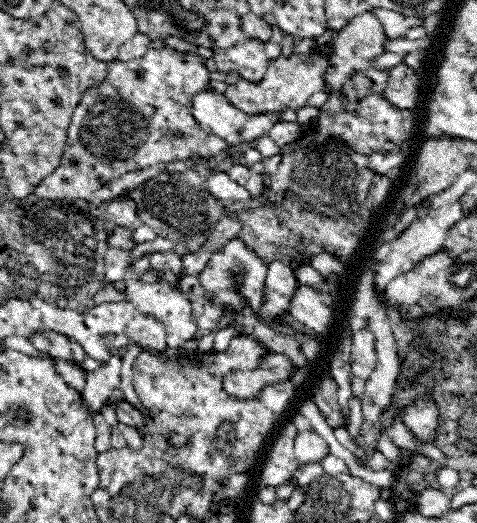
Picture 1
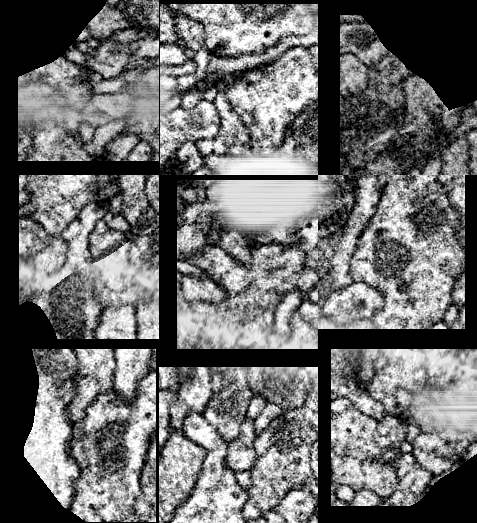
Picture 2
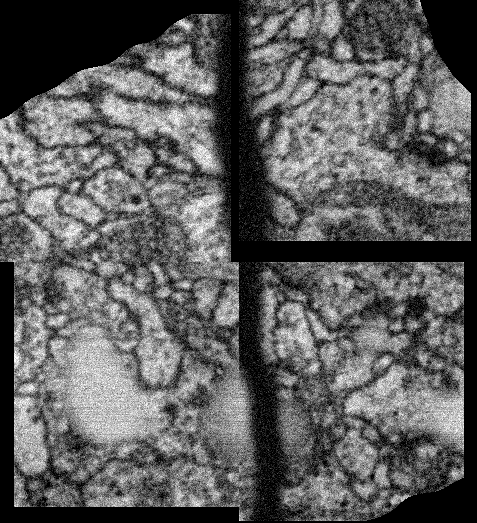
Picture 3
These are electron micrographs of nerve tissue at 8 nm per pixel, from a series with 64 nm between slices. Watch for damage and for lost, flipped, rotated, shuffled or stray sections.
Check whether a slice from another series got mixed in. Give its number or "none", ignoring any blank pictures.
none

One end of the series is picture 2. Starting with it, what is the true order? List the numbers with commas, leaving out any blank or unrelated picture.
2, 1, 3

